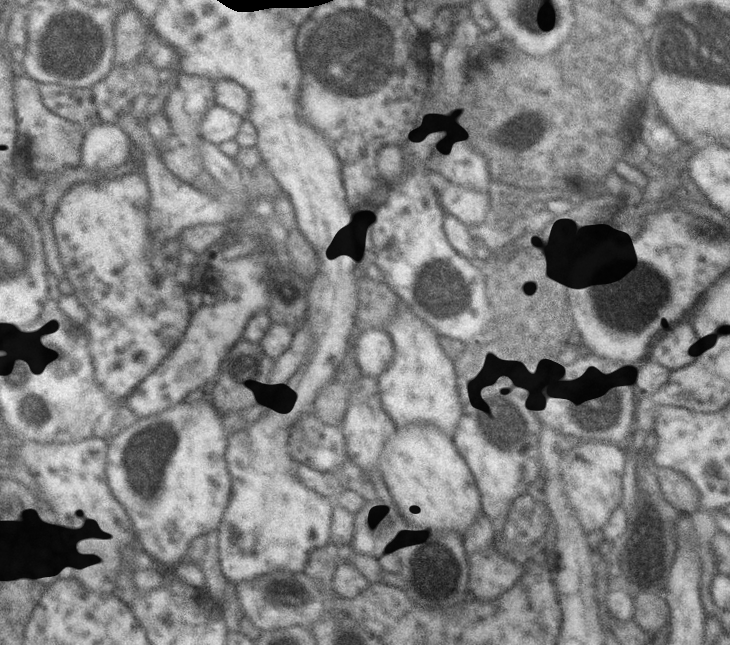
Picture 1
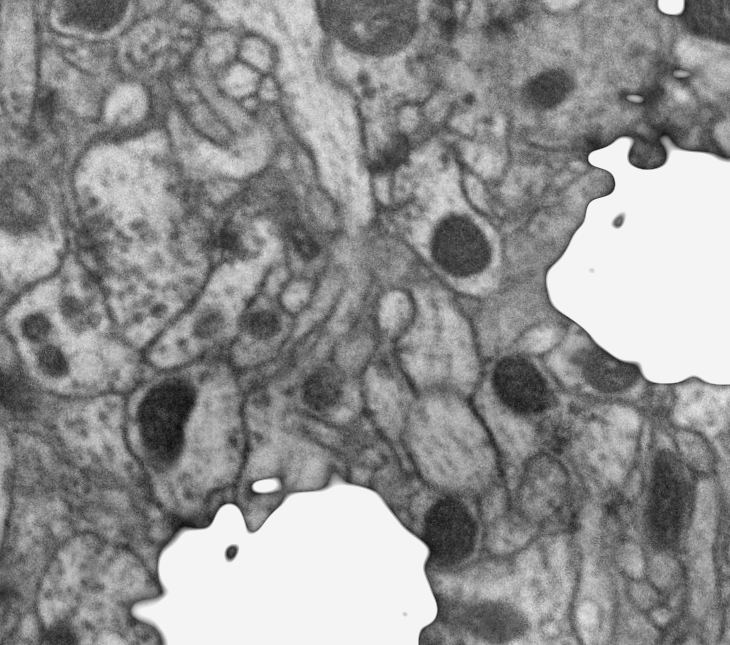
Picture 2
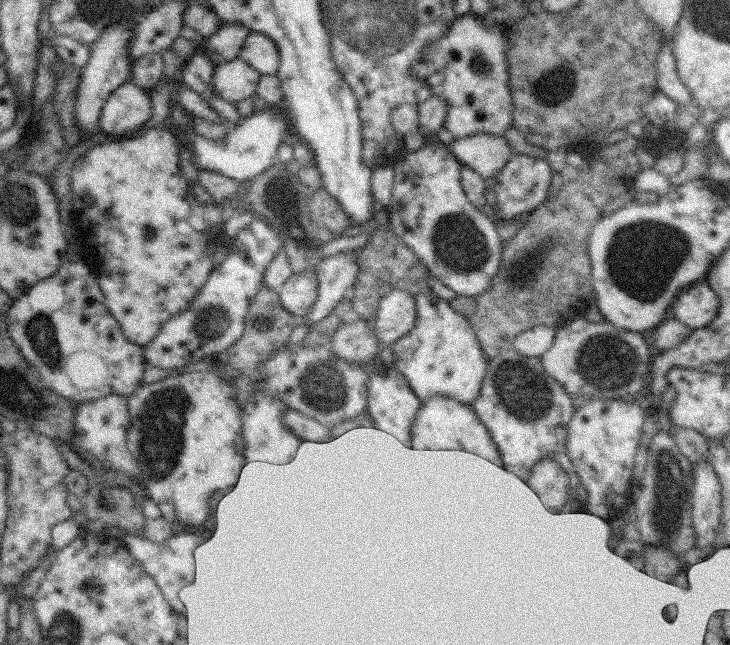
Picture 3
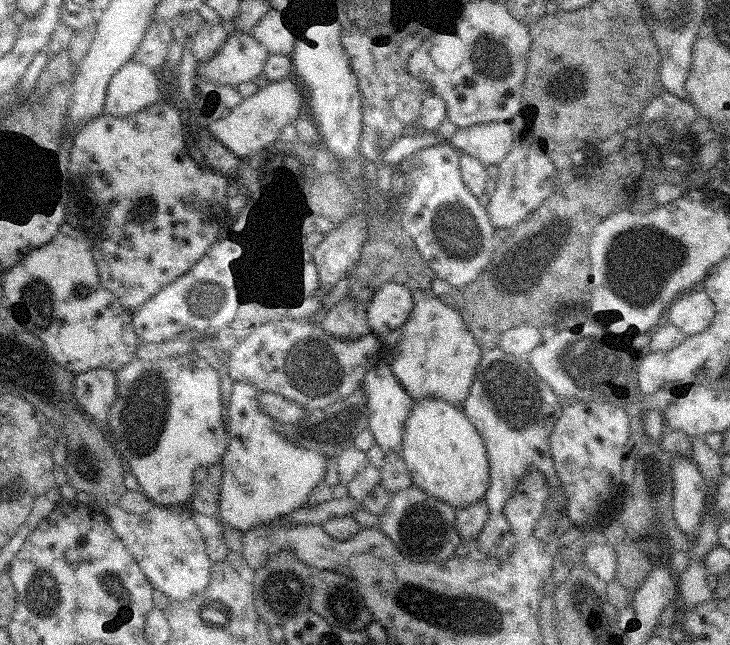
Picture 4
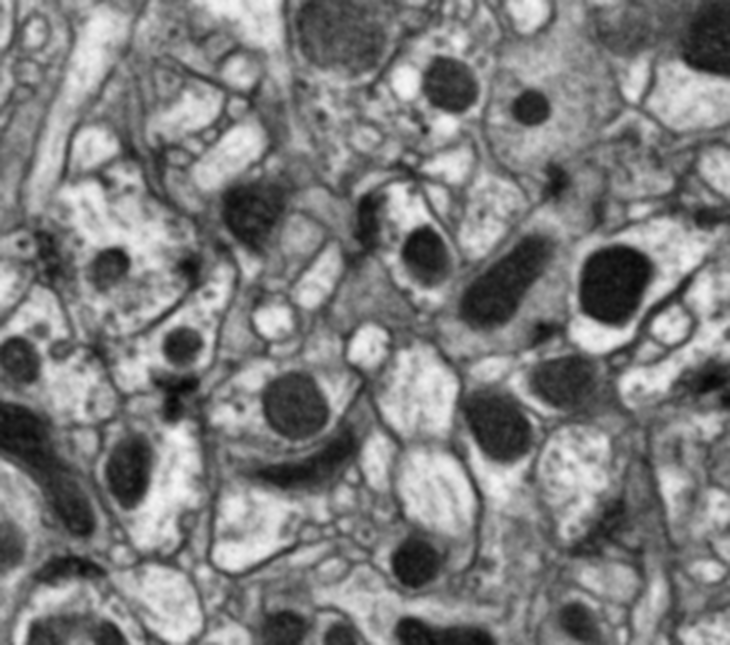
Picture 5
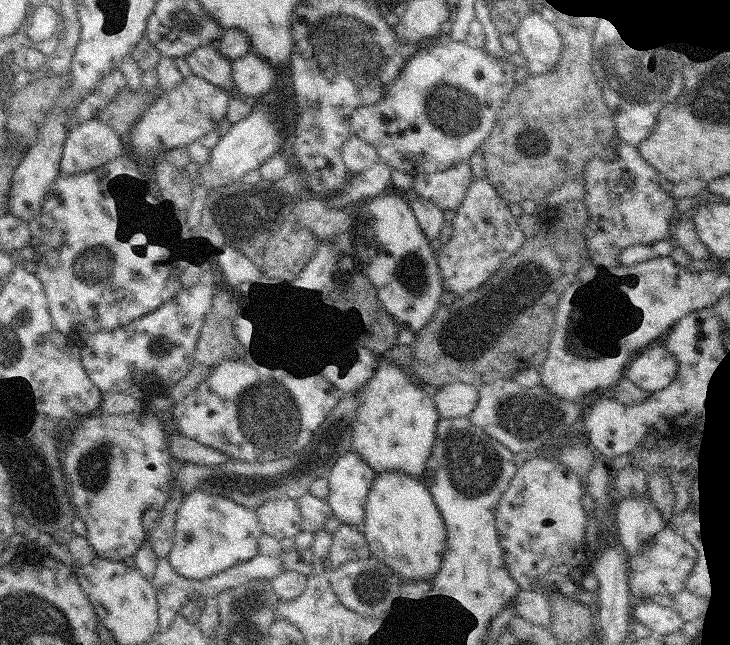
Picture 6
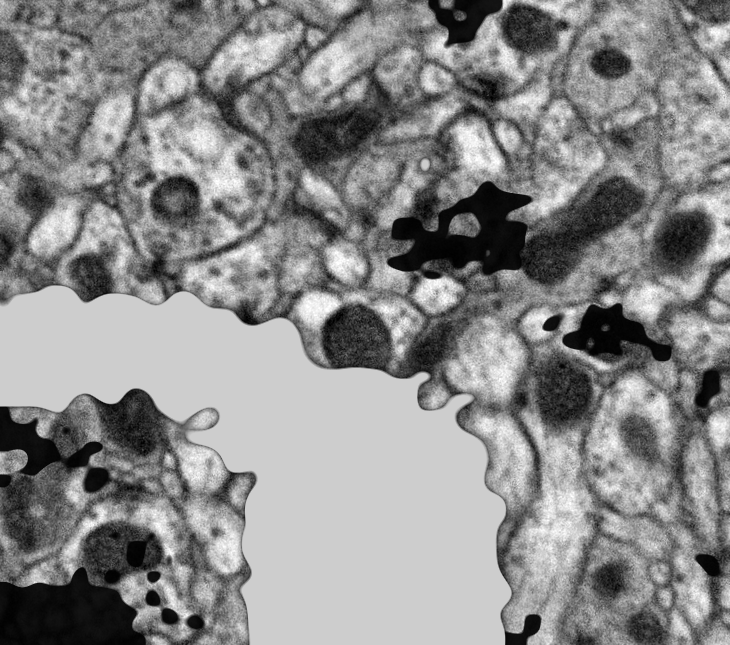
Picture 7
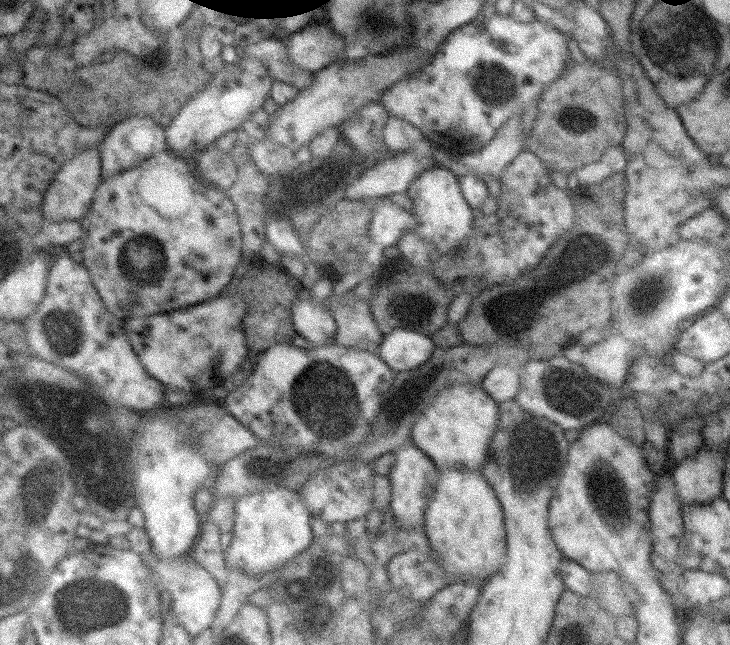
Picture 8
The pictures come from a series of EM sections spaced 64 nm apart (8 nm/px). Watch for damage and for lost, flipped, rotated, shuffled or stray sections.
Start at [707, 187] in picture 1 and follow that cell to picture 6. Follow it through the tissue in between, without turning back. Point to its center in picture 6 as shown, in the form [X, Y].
[729, 233]

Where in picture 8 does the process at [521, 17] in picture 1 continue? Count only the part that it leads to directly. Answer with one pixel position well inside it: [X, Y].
[668, 177]

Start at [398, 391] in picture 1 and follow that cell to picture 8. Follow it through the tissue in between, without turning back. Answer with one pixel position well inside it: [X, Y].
[456, 430]

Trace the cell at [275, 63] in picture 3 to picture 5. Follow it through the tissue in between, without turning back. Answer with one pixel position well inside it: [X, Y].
[240, 73]

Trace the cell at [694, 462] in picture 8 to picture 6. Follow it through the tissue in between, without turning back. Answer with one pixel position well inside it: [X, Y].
[636, 521]

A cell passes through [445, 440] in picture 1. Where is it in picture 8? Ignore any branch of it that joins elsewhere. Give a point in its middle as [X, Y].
[465, 527]

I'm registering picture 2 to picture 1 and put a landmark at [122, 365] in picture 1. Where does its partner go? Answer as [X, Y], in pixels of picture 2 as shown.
[140, 319]

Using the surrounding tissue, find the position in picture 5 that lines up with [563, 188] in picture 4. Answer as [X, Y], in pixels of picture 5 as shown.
[532, 211]

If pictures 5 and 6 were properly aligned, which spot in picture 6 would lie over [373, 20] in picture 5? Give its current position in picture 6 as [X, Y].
[382, 40]

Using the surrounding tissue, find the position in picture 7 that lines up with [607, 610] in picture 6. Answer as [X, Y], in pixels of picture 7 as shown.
[699, 527]

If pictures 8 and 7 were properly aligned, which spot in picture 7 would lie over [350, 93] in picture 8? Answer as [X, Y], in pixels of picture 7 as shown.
[384, 37]

